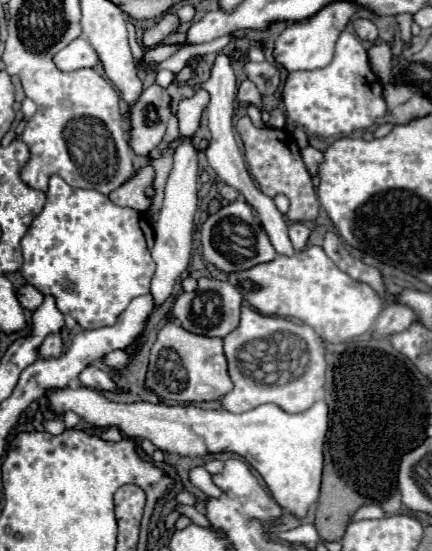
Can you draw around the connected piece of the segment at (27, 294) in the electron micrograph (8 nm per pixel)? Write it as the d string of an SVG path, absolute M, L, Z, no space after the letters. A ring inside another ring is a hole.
M22 286L20 290L18 290L18 300L20 300L20 304L22 304L22 308L26 308L26 310L36 310L40 304L42 304L42 300L44 300L44 296L34 288L34 286Z

